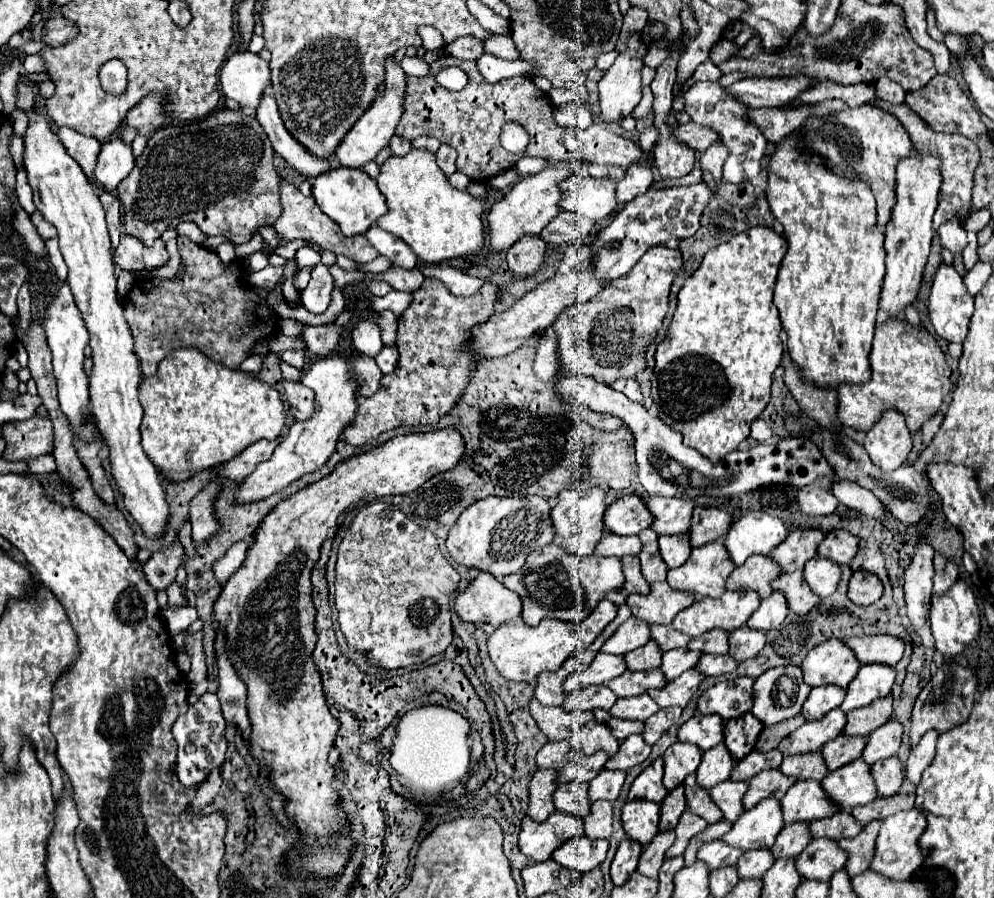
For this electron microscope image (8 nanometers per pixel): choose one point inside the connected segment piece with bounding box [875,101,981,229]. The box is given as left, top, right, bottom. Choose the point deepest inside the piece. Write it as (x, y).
(960, 156)

